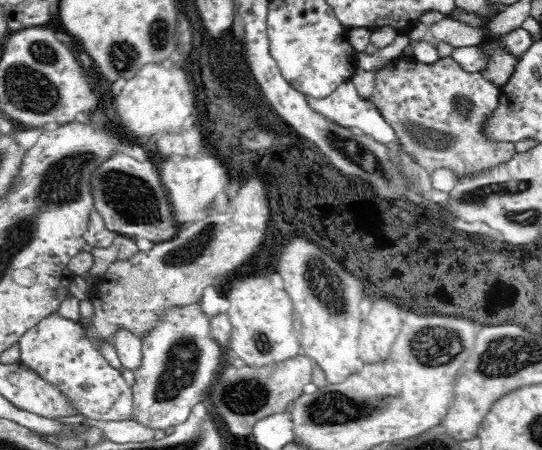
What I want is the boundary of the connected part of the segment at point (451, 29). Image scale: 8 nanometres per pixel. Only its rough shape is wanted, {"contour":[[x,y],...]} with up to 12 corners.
{"contour":[[446,17],[430,34],[452,48],[476,46],[481,33]]}

